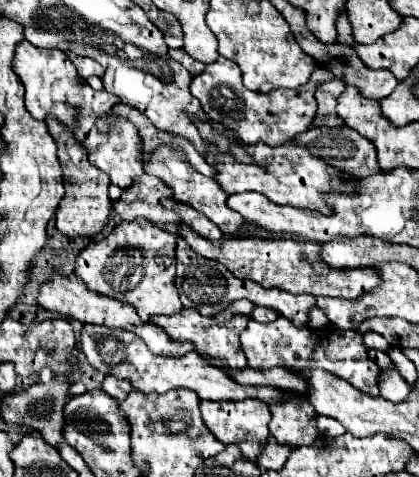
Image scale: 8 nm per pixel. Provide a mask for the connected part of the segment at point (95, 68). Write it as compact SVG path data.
M68 53L68 59L76 65L80 77L84 77L84 79L88 79L90 75L102 77L102 65L100 65L100 63L90 61L90 59L84 59L84 57L78 57L78 55L74 55L74 53Z

